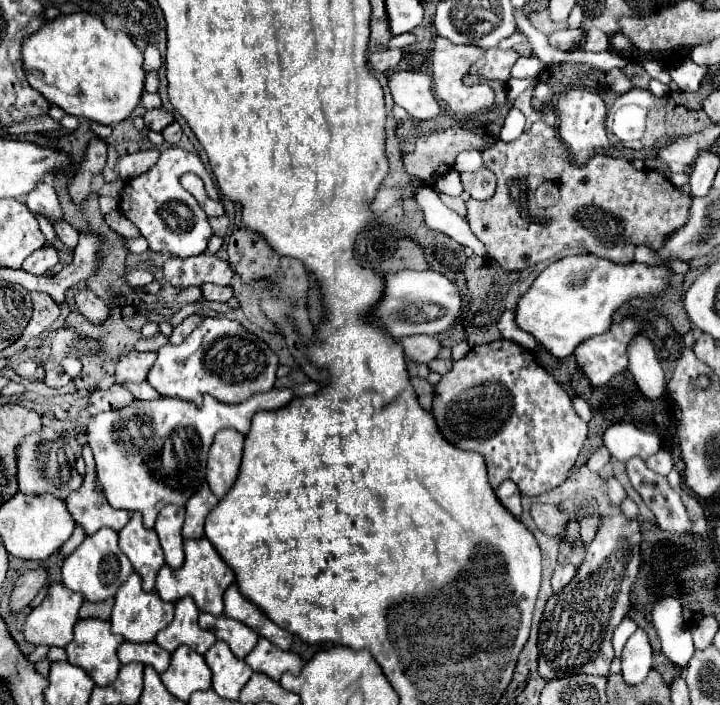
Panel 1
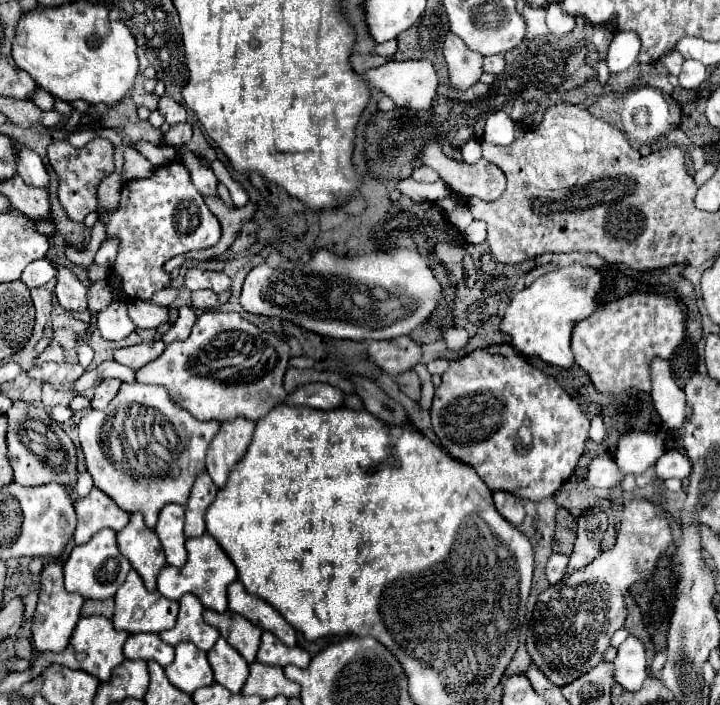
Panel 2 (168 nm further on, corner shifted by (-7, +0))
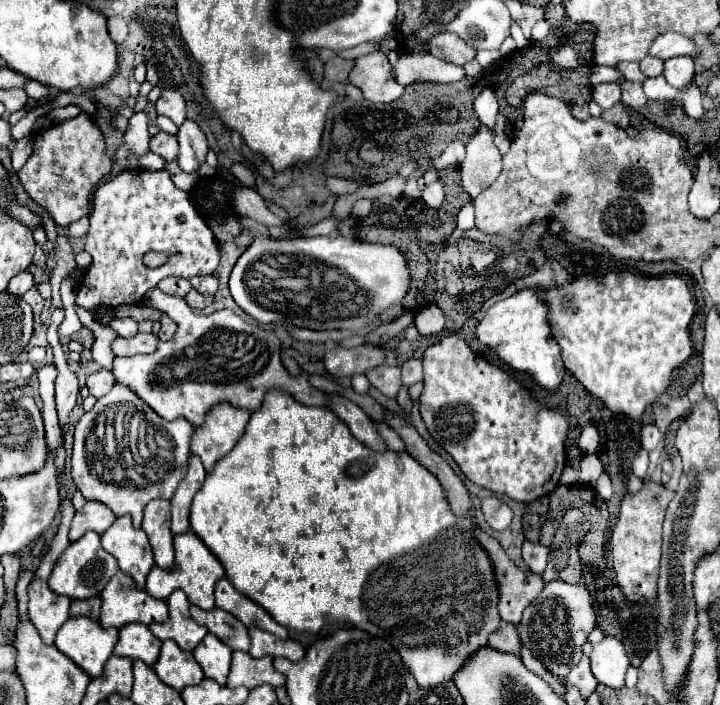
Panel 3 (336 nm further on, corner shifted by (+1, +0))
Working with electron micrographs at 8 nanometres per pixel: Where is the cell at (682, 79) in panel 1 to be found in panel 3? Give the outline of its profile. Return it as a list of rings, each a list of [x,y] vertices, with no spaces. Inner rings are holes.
[[[676,57],[670,61],[664,61],[664,73],[666,81],[676,87],[684,89],[692,77],[694,77],[694,59],[692,57]]]

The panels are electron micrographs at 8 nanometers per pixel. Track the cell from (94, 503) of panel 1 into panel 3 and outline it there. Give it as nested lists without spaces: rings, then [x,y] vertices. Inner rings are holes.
[[[86,501],[82,509],[76,511],[72,527],[70,527],[70,541],[78,541],[86,531],[104,533],[112,523],[116,515],[110,507],[98,503],[98,501]]]

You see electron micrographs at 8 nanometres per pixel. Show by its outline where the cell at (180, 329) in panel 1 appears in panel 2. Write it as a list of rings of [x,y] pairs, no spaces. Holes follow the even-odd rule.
[[[180,307],[180,315],[176,319],[176,323],[168,329],[168,333],[162,335],[164,343],[172,343],[172,341],[182,341],[190,335],[190,329],[196,321],[196,313],[190,307]]]

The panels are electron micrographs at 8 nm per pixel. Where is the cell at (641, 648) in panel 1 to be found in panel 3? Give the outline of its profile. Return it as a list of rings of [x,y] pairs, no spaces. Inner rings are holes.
[[[606,637],[602,643],[594,645],[590,661],[592,661],[592,673],[598,679],[598,683],[604,683],[612,689],[624,687],[630,657],[624,651],[624,645],[616,637]]]

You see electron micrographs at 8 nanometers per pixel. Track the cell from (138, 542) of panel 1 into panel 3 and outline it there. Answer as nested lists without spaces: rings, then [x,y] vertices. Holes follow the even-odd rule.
[[[130,515],[118,517],[112,527],[102,533],[102,545],[110,555],[118,559],[120,571],[130,575],[138,589],[144,589],[146,575],[154,567],[154,555],[146,533],[132,527]]]

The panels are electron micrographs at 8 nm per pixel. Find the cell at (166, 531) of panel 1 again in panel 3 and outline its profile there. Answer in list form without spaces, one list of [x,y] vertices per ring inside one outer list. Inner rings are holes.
[[[156,499],[144,509],[142,529],[146,531],[154,549],[154,561],[158,567],[170,567],[174,563],[174,535],[170,531],[170,501]]]

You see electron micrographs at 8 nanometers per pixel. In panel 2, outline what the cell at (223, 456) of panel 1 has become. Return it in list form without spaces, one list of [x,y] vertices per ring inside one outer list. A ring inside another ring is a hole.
[[[244,417],[220,425],[220,431],[214,435],[206,451],[206,471],[216,487],[224,487],[228,473],[244,457],[252,441],[254,427],[256,425]]]

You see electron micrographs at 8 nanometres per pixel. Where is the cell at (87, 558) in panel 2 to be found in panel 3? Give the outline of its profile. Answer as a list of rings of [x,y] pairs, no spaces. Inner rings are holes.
[[[88,531],[82,539],[72,543],[66,549],[66,553],[56,561],[48,585],[58,595],[66,595],[70,599],[88,599],[100,595],[116,571],[118,571],[118,561],[114,561],[114,557],[110,557],[110,553],[104,551],[100,543],[100,535]]]

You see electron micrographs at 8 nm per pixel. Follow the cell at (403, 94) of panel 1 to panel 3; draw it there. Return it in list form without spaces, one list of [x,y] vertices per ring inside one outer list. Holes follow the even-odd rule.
[[[374,53],[356,59],[356,67],[350,73],[350,83],[362,89],[364,97],[372,103],[392,103],[404,95],[404,85],[392,75],[392,67],[386,55]]]

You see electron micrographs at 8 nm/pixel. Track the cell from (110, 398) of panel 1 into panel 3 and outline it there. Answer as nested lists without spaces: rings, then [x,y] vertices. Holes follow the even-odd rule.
[[[100,369],[98,373],[92,373],[88,379],[86,379],[86,387],[90,389],[90,395],[94,395],[96,399],[100,399],[102,395],[106,395],[112,387],[114,387],[116,379],[110,371],[104,371]]]

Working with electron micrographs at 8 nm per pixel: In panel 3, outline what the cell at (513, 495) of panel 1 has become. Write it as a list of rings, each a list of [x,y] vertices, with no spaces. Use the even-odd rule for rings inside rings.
[[[498,497],[482,499],[482,513],[494,531],[504,531],[512,523],[512,509]]]

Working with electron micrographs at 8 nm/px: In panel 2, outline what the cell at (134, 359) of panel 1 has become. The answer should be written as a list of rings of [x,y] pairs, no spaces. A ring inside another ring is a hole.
[[[142,341],[138,345],[132,347],[122,347],[114,351],[114,359],[130,369],[138,369],[150,361],[154,361],[156,357],[162,355],[162,351],[166,349],[164,341]]]

